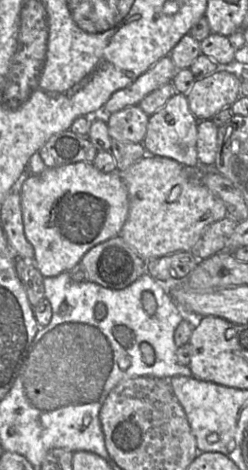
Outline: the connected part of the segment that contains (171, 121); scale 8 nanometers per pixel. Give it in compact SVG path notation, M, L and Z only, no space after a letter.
M175 92L162 108L149 116L147 132L142 141L146 154L173 159L185 167L198 166L198 122L189 109L186 95Z

